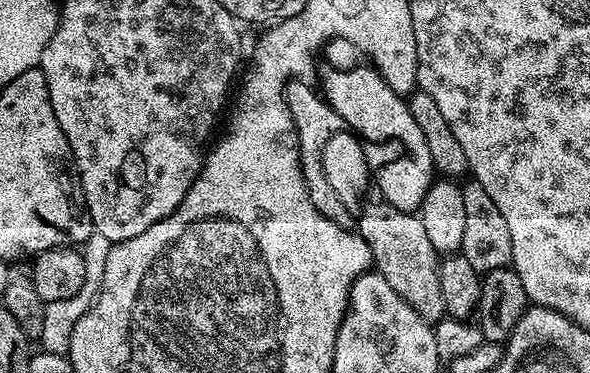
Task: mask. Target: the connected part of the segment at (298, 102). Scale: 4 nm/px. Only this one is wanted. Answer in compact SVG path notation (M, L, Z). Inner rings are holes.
M300 78L289 79L284 87L284 99L287 102L287 107L290 108L291 118L296 125L296 135L299 140L300 174L303 176L304 183L307 186L307 194L310 196L310 202L314 204L315 210L340 229L350 230L355 227L355 217L340 202L323 170L324 148L327 141L334 134L345 131L347 126L345 121L334 112L332 106L317 91L315 93L313 88L304 82L307 81Z

